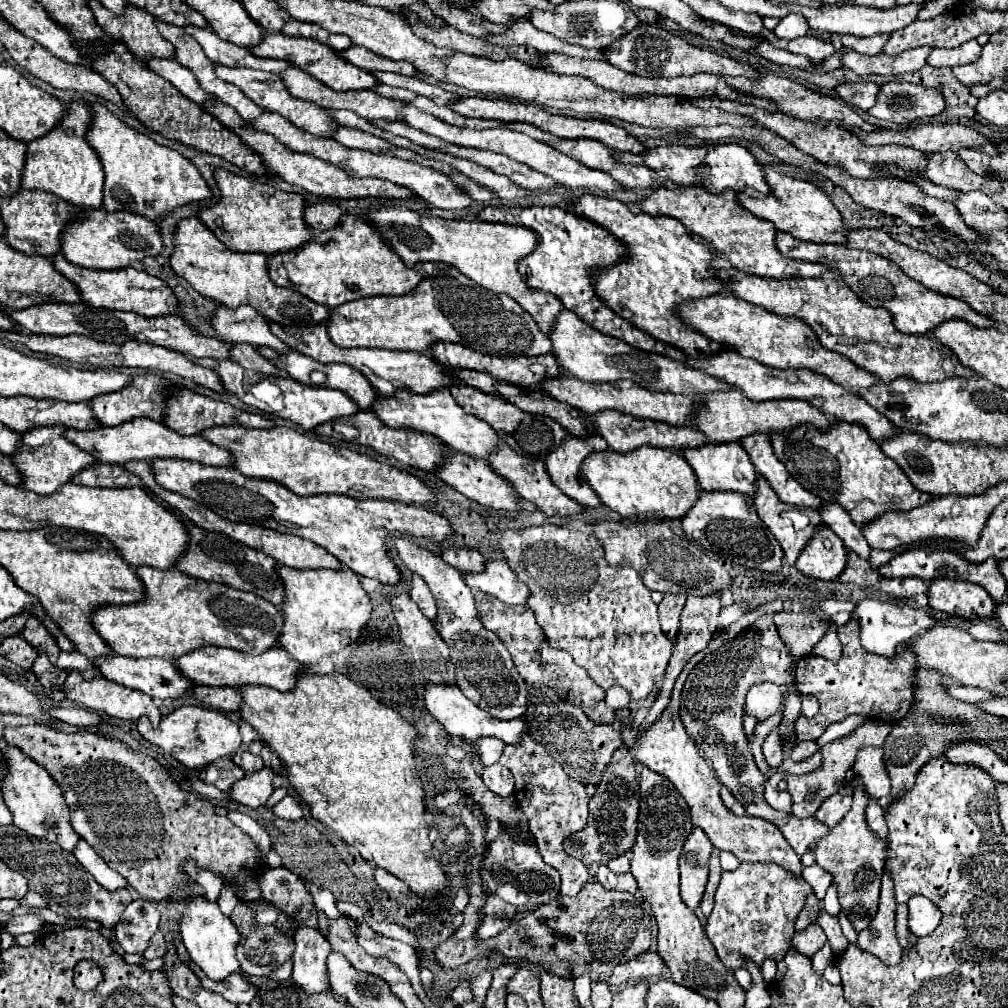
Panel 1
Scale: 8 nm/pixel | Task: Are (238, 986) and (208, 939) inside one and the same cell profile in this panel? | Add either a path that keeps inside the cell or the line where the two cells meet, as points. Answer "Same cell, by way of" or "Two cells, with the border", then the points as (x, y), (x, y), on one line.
Two cells, with the border (192, 963), (195, 963), (200, 968), (200, 971), (203, 971), (204, 975), (208, 976), (208, 979), (214, 981), (225, 981), (229, 976), (241, 972)

